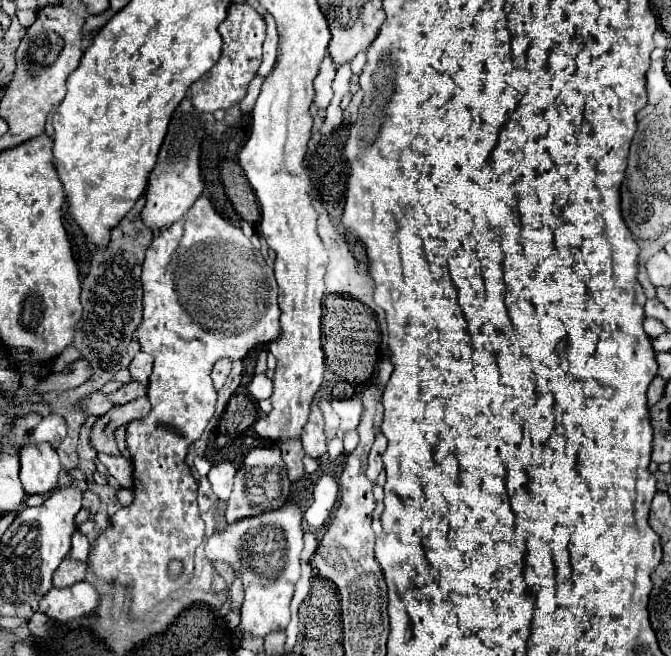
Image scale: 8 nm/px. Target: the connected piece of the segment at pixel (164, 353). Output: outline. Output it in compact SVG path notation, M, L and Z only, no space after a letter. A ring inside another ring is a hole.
M200 196L184 218L154 232L142 264L142 286L144 318L138 328L138 338L142 350L154 356L154 370L148 382L152 410L148 416L130 422L126 434L134 464L134 502L114 514L110 528L98 536L90 550L90 566L100 578L132 586L132 612L136 616L150 612L160 600L168 598L192 578L194 550L204 540L205 524L196 504L198 484L184 458L188 446L200 438L215 412L216 390L210 380L214 362L224 357L243 360L256 344L272 342L280 334L280 308L276 302L278 286L272 268L262 258L260 250L252 248L240 228L216 214L206 196ZM170 560L180 560L184 566L176 580L168 574Z

